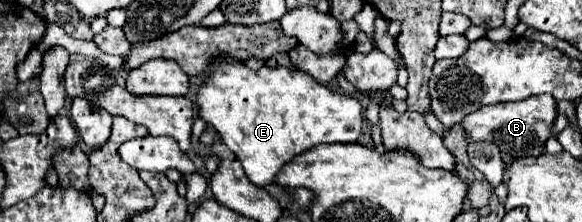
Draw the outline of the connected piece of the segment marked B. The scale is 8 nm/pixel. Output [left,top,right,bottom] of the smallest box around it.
[461,94,557,158]

